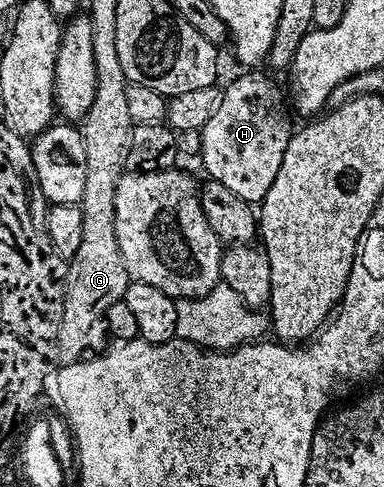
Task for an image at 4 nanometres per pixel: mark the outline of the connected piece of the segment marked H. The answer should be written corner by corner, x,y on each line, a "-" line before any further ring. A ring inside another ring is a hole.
249,70
247,74
237,77
227,88
220,93
217,110
210,115
205,126
200,129
201,150
199,160
202,160
207,176
237,194
239,198
250,204
260,203
273,179
280,169
281,160
285,154
285,148
291,141
293,127
291,128
291,110
286,98
280,88
259,70

